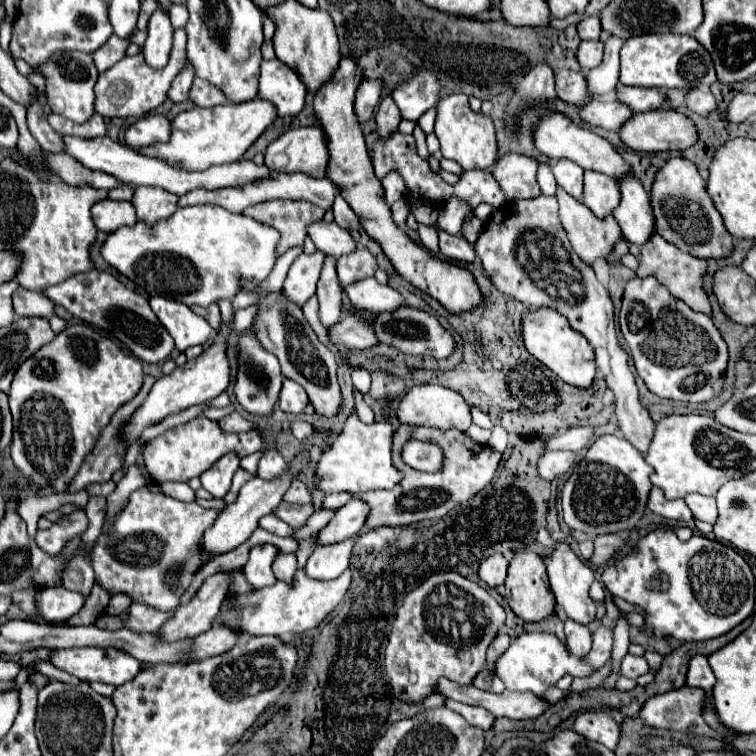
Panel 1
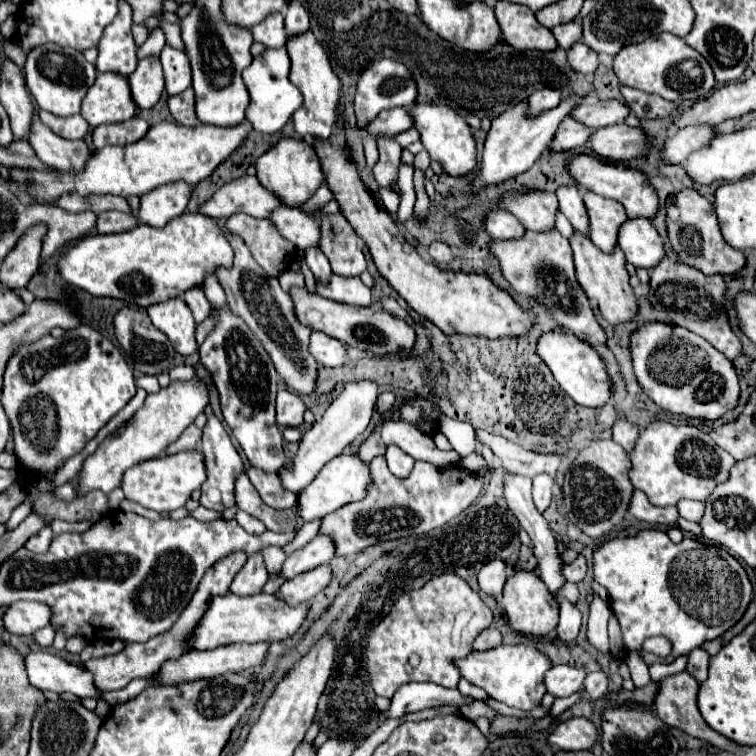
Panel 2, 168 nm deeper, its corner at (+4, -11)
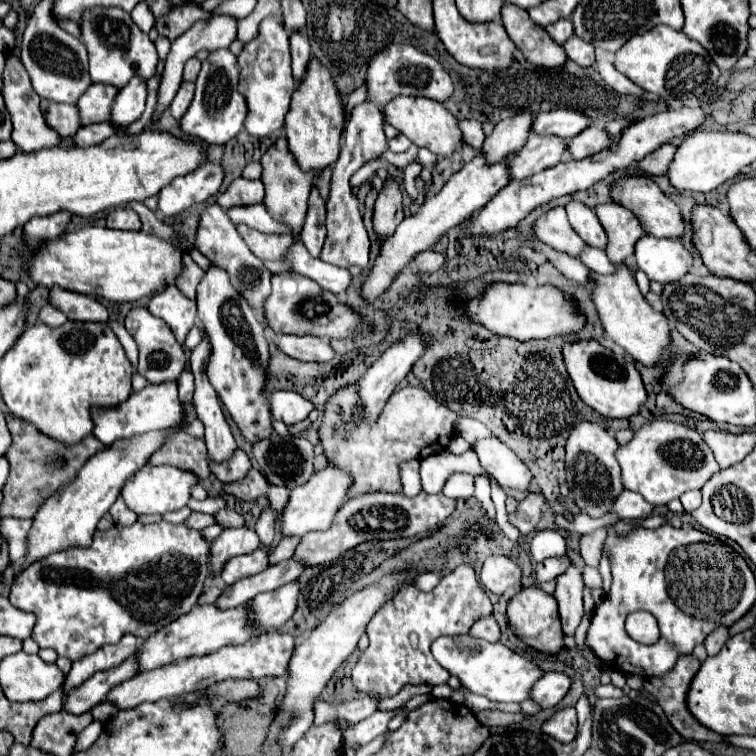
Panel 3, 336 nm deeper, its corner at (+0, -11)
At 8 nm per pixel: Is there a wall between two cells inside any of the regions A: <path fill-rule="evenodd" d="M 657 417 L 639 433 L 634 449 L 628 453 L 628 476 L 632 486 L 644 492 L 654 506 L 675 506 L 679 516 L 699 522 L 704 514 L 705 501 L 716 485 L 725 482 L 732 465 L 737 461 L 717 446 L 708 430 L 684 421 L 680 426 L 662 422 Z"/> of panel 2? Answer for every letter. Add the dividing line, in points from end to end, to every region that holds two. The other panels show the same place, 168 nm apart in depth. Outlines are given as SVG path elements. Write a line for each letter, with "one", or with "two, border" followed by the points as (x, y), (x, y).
A: two, border (704, 502), (698, 499), (682, 498), (675, 504)

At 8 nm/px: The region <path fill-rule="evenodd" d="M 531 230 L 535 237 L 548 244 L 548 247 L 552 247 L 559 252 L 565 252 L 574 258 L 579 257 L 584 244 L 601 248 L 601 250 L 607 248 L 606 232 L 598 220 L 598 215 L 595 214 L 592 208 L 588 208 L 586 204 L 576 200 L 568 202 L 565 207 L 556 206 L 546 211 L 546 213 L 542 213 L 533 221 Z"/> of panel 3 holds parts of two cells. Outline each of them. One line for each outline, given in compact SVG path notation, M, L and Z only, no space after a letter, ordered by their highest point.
M572 200L565 205L565 210L572 228L585 244L601 248L601 250L607 248L606 232L592 208L588 208L582 202Z
M556 206L537 217L531 226L535 237L559 252L565 252L574 258L583 251L584 240L572 228L565 207Z

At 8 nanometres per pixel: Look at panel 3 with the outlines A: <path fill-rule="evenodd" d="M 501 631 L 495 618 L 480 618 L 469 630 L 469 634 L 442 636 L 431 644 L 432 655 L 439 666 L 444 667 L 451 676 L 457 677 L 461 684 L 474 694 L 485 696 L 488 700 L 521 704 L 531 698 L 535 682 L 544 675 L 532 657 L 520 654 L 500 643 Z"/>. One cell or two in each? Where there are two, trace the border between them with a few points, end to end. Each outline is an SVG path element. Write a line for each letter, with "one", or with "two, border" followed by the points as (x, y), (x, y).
A: two, border (468, 634), (487, 641), (498, 642)

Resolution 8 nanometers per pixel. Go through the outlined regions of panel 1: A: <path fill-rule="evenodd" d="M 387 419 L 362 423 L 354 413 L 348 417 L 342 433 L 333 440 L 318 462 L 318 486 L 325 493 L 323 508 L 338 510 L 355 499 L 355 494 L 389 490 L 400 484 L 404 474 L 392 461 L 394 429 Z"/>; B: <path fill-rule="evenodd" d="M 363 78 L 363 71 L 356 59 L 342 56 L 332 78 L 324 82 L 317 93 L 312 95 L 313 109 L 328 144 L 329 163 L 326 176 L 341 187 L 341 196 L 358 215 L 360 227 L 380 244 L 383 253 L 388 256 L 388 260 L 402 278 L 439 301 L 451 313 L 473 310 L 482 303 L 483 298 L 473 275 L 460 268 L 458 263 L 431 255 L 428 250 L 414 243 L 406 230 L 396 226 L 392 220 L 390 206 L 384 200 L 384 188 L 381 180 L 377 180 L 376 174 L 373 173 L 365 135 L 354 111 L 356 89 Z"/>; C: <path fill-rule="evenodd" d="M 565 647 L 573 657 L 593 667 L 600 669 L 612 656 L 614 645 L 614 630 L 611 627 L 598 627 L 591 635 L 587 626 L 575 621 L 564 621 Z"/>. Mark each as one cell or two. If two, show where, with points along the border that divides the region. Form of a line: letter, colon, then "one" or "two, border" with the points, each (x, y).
A: two, border (325, 494), (330, 491), (342, 490), (354, 494)
B: one
C: two, border (592, 635), (591, 649), (585, 661)

